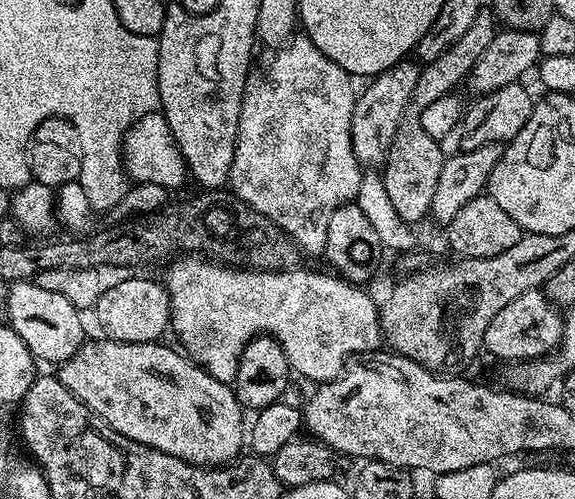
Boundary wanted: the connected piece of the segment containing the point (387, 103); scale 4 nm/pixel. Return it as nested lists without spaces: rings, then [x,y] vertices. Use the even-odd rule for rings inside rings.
[[[413,59],[401,60],[396,66],[384,70],[373,77],[366,89],[357,93],[352,110],[352,150],[358,163],[363,166],[382,166],[386,163],[386,155],[392,146],[393,135],[396,134],[404,108],[412,98],[412,92],[418,81],[420,68]]]

